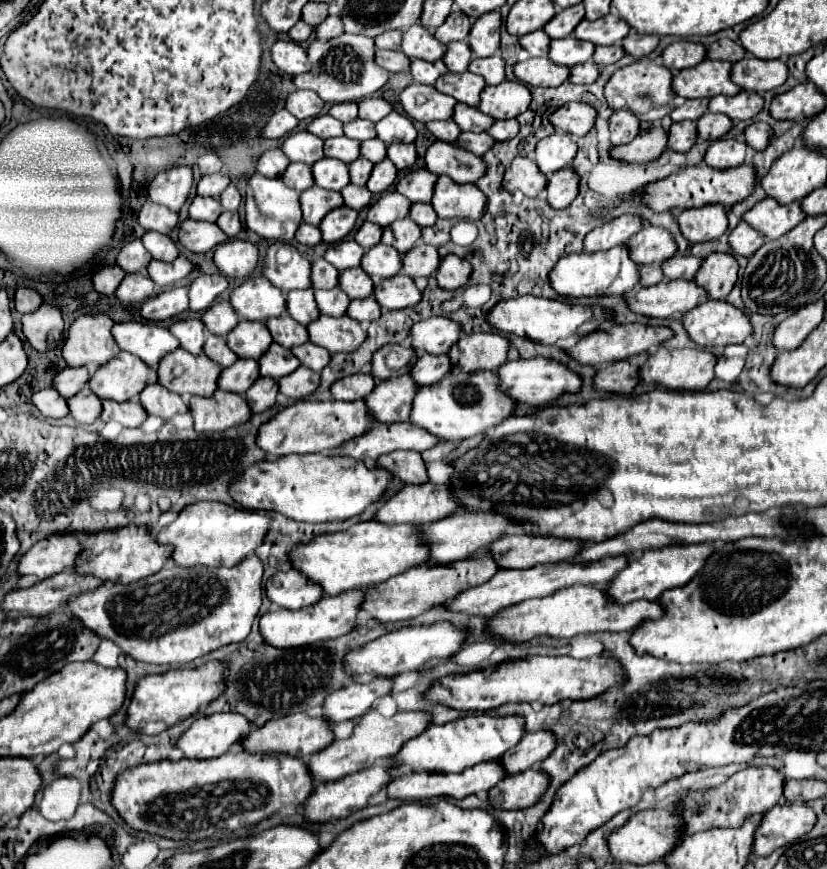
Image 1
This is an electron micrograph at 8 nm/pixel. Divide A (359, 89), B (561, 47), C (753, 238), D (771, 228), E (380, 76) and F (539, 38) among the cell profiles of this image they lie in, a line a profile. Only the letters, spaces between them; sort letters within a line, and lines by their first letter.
A E
B
C
D
F

